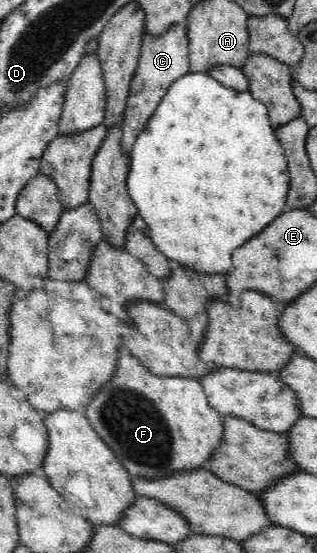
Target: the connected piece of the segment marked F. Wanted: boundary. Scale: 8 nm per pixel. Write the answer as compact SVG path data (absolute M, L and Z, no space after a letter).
M125 345L120 348L114 377L92 398L85 417L130 476L157 480L175 472L206 468L212 452L225 438L224 416L211 409L200 379L153 375Z

